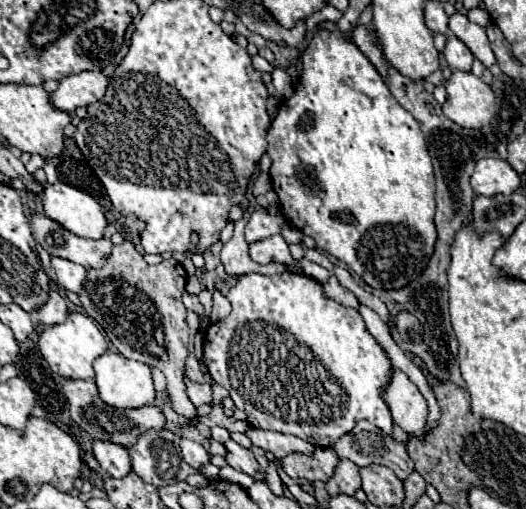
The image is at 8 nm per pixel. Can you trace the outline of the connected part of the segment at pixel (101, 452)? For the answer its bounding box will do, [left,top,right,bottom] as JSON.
[94,440,132,478]

